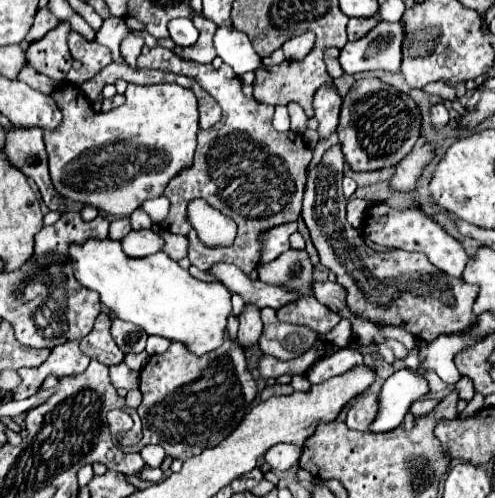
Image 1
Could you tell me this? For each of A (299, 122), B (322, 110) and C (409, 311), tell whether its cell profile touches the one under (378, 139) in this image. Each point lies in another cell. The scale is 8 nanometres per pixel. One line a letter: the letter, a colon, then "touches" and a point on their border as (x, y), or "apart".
A: apart
B: touches (338, 114)
C: touches (342, 152)

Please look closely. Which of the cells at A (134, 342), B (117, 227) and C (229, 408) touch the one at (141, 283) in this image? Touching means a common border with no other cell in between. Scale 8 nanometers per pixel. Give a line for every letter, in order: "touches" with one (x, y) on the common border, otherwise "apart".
A: touches (132, 323)
B: touches (113, 238)
C: touches (202, 354)

